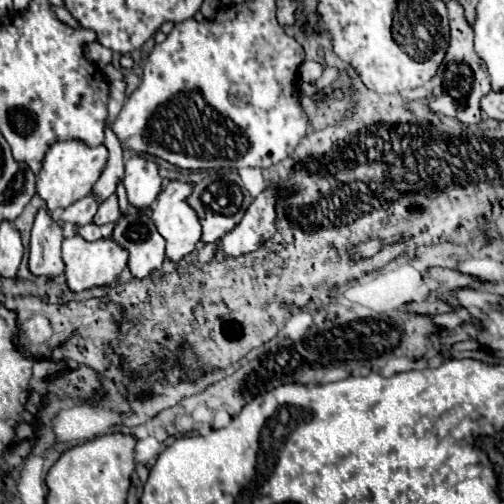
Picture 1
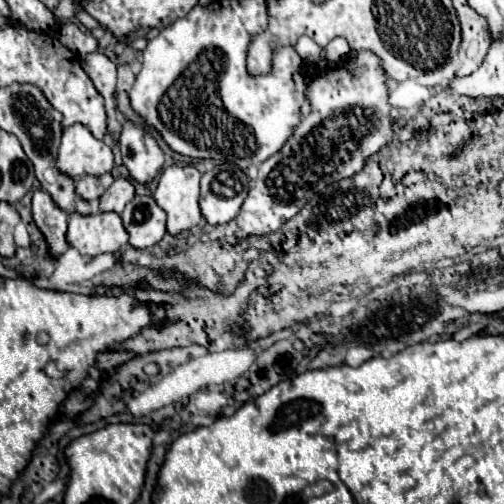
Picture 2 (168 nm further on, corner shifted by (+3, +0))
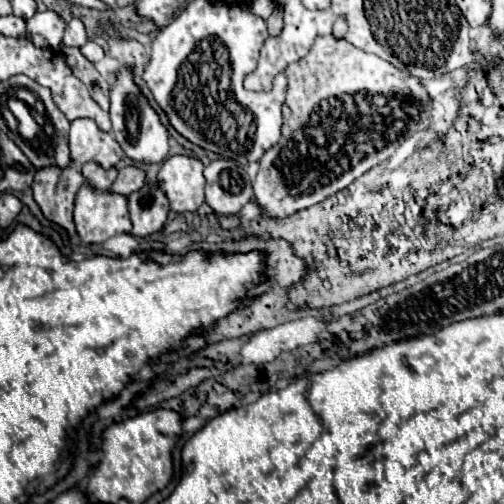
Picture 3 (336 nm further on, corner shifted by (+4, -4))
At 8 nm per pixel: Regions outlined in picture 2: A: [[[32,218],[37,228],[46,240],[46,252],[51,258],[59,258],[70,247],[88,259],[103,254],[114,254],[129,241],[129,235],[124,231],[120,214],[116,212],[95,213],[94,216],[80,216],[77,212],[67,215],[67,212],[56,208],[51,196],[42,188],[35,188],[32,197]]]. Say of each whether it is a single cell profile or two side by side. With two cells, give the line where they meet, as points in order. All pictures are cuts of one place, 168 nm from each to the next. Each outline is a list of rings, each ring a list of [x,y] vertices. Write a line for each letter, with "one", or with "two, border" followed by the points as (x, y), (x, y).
A: two, border (68, 215), (65, 241), (69, 246)

